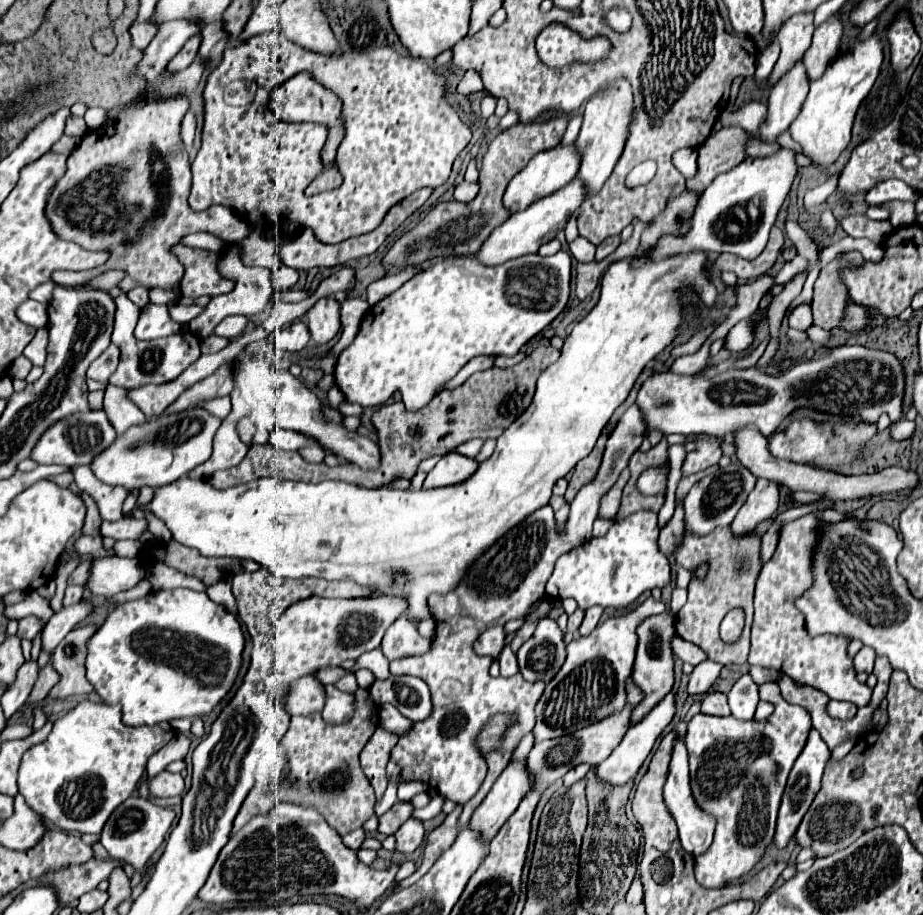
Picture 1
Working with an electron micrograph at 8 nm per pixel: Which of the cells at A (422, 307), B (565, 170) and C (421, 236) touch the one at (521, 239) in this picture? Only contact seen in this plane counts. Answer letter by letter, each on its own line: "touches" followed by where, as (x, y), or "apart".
A: touches (504, 261)
B: touches (545, 196)
C: touches (492, 231)

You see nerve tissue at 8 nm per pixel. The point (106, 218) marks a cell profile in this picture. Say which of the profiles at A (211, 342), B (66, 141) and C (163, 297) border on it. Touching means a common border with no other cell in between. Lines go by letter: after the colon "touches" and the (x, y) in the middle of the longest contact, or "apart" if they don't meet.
A: apart
B: touches (74, 147)
C: touches (162, 288)

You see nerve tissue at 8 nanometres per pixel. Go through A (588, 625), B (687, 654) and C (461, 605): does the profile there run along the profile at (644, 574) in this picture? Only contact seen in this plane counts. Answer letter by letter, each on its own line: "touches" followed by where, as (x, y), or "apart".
A: touches (596, 605)
B: apart
C: touches (557, 558)

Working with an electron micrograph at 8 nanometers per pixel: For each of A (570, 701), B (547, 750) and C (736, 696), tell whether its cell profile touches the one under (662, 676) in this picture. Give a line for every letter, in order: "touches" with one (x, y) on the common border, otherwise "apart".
A: touches (637, 637)
B: touches (640, 701)
C: apart

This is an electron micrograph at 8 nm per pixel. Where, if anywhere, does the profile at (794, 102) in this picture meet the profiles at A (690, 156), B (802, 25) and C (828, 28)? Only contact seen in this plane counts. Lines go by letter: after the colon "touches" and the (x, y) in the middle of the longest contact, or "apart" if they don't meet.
A: apart
B: touches (785, 73)
C: touches (805, 69)

